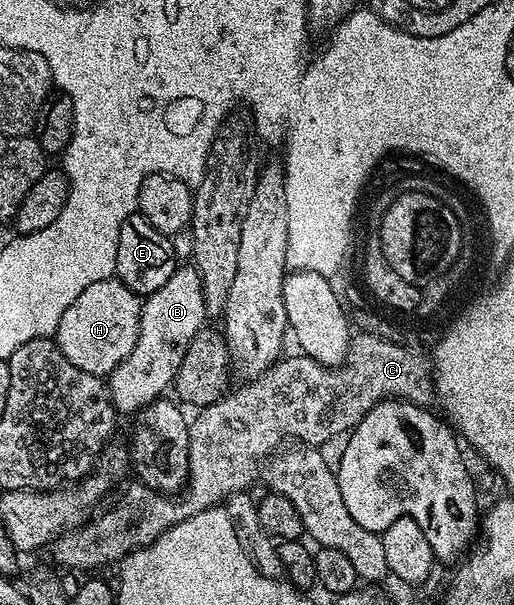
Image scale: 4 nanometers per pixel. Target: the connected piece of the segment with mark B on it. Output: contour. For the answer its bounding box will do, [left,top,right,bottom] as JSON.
[108,265,207,415]

